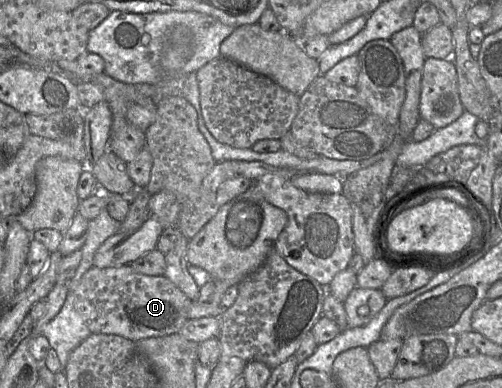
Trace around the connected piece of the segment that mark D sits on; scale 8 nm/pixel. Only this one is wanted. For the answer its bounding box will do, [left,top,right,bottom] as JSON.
[74,265,192,342]

